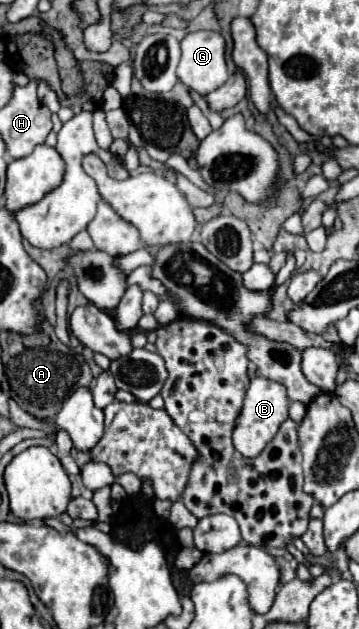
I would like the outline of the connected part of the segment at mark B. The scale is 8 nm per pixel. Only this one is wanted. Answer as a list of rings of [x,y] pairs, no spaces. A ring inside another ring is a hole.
[[[254,376],[250,380],[244,406],[236,418],[236,426],[232,432],[234,448],[246,458],[256,458],[266,448],[266,444],[276,436],[280,424],[288,418],[288,404],[290,400],[286,398],[286,390],[282,384],[262,378],[262,376]]]

